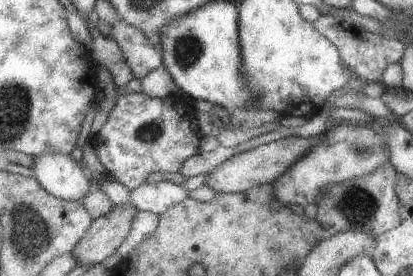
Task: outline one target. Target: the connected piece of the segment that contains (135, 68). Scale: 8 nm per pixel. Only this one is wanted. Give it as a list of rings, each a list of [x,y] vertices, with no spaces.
[[[118,18],[110,35],[120,48],[123,60],[134,79],[140,80],[148,72],[161,66],[160,51],[154,49],[146,36],[135,27],[130,27]]]

